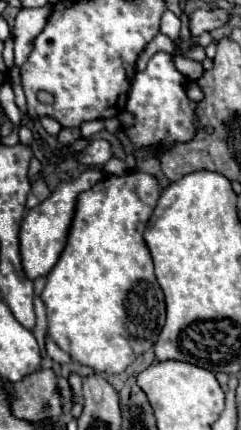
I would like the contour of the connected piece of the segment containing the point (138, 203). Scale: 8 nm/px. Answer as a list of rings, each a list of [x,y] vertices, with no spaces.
[[[140,172],[106,176],[94,188],[78,196],[68,244],[56,266],[50,270],[46,288],[42,292],[48,318],[48,334],[64,352],[72,356],[74,362],[90,366],[98,372],[120,374],[136,360],[136,356],[154,346],[166,320],[166,304],[164,294],[156,282],[152,258],[142,234],[158,198],[158,180]]]

